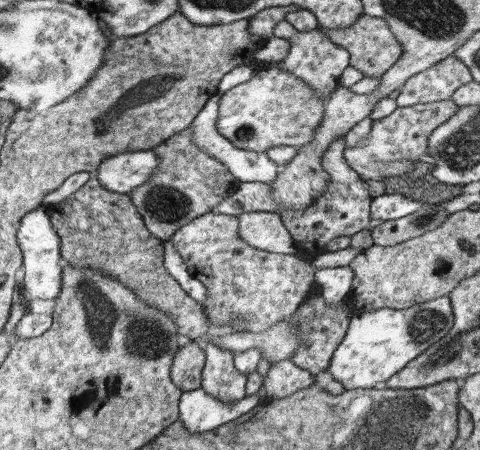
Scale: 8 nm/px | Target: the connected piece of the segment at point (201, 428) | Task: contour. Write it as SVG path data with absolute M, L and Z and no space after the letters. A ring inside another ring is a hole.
M199 386L180 394L177 422L181 422L189 434L208 433L245 415L258 405L258 398L259 395L253 393L244 395L238 401L221 402Z

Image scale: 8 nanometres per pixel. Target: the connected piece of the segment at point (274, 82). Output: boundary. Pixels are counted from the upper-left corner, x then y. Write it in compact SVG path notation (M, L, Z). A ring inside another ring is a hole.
M279 61L264 63L247 82L229 88L218 100L216 131L239 150L265 153L272 146L305 146L324 117L322 98L278 65Z

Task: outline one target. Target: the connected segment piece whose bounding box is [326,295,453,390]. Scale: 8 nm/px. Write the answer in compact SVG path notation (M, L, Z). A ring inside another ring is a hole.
M441 295L424 303L417 303L404 309L395 310L389 307L363 311L352 314L344 337L332 352L326 371L331 374L333 380L340 382L344 390L355 390L355 388L382 388L384 382L399 372L409 361L419 356L427 347L437 342L442 336L447 336L452 327L452 310L448 295Z

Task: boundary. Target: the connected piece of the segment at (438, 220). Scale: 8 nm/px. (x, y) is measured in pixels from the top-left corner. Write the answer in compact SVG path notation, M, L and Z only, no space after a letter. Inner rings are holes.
M437 204L421 207L409 216L387 220L372 228L370 230L371 238L375 245L395 246L437 228L447 219L448 214L443 211Z

